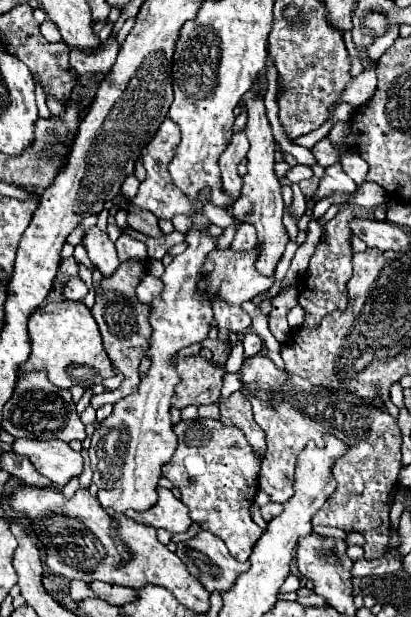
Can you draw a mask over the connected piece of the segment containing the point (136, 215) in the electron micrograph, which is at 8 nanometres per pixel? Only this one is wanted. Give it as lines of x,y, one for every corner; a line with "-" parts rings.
135,205
129,207
129,213
127,213
127,223
129,227
133,227
135,231
139,233
145,233
149,237
161,237
161,229
157,225
157,217
151,215
151,211
145,211
145,209
139,209

